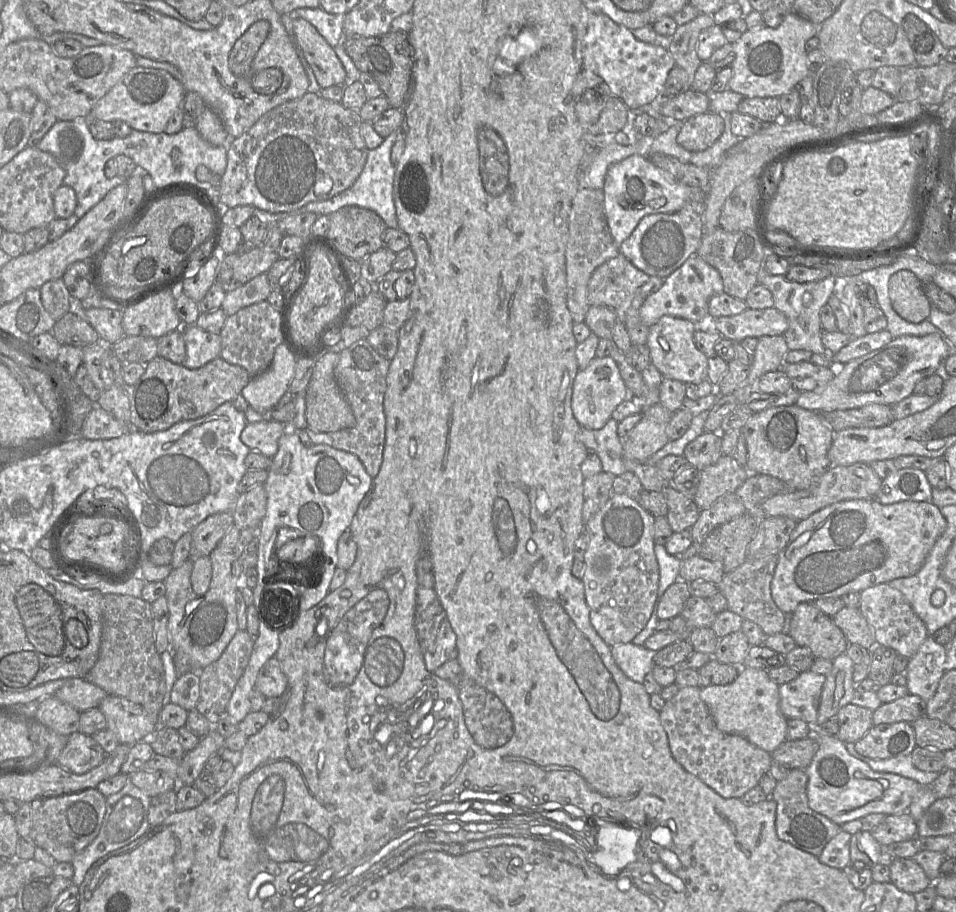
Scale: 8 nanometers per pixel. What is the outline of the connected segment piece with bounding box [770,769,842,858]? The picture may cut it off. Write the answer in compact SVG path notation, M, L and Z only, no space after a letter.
M792 769L785 779L777 782L770 798L777 804L775 827L779 839L818 858L826 845L842 829L841 826L809 807L807 782L804 769Z

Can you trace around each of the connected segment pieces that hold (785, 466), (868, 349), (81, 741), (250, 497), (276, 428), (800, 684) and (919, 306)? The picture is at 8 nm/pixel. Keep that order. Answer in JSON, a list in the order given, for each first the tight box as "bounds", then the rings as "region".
[{"bounds":[739,405,834,490],"region":[[[797,405],[770,408],[753,414],[739,430],[746,441],[746,469],[750,474],[780,479],[793,490],[810,488],[831,467],[828,451],[834,432],[819,413]]]},{"bounds":[832,330,894,365],"region":[[[887,330],[866,334],[853,338],[839,352],[832,355],[835,365],[844,365],[850,361],[863,357],[891,342],[894,337]]]},{"bounds":[57,731,105,774],"region":[[[77,731],[68,737],[57,763],[70,772],[83,774],[100,765],[105,755],[92,736]]]},{"bounds":[233,485,267,530],"region":[[[264,485],[245,489],[239,496],[233,511],[234,524],[241,530],[258,528],[266,514],[267,494]]]},{"bounds":[241,420,286,458],"region":[[[263,420],[247,423],[241,432],[241,441],[251,451],[260,451],[263,455],[273,458],[278,450],[279,438],[284,434],[286,424],[275,420]]]},{"bounds":[779,670,826,728],"region":[[[810,670],[779,686],[780,710],[789,719],[799,719],[815,728],[820,696],[826,676]]]},{"bounds":[889,270,930,323],"region":[[[900,270],[894,273],[889,280],[889,298],[896,313],[905,321],[920,323],[930,314],[930,302],[922,290],[921,281],[909,270]]]}]

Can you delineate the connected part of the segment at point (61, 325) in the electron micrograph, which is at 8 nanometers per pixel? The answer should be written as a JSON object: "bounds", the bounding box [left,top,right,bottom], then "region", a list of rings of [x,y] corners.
{"bounds":[50,310,100,348],"region":[[[70,310],[56,320],[50,333],[60,345],[84,348],[100,340],[96,330],[83,317],[81,310]]]}

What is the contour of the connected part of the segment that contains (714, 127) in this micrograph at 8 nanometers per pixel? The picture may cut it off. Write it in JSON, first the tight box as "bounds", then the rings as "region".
{"bounds":[677,111,724,151],"region":[[[710,111],[698,114],[681,122],[677,142],[688,151],[704,151],[718,140],[724,127],[721,114]]]}

